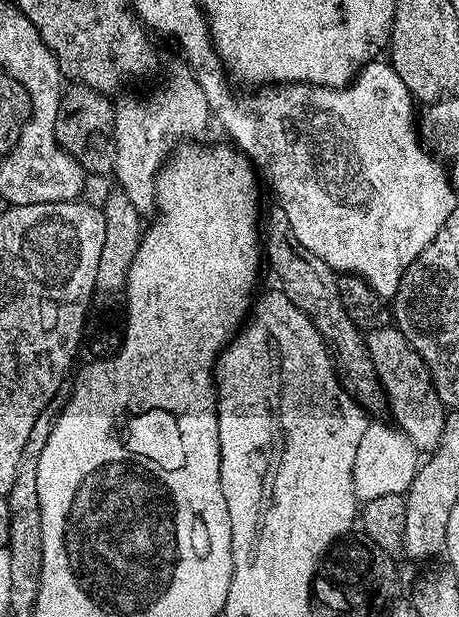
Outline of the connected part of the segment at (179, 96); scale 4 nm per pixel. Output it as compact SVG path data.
M182 68L172 71L167 86L158 95L155 103L129 97L114 106L117 163L113 177L132 195L143 193L146 189L148 192L176 142L180 139L198 138L195 137L198 133L205 132L213 125L213 110L207 102L205 91L190 68Z

